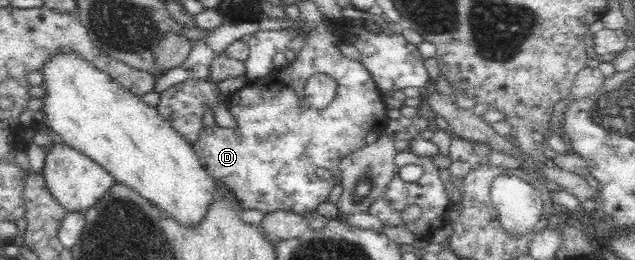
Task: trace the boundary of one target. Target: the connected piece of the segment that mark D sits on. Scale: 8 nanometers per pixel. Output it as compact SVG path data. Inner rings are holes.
M325 18L324 22L321 22L319 26L311 32L307 41L303 46L301 46L301 50L294 64L288 64L285 68L281 68L279 70L274 69L265 77L247 80L248 82L243 86L243 88L237 90L237 92L229 97L228 110L237 122L237 126L234 129L220 127L216 124L214 127L205 125L201 132L199 132L198 140L192 145L196 155L199 157L199 161L207 170L209 177L215 181L217 186L222 190L230 192L230 194L237 199L237 203L241 205L242 209L261 210L261 212L264 213L275 212L275 210L287 210L300 215L309 215L310 213L313 213L321 202L328 200L329 192L331 192L333 185L340 182L340 163L343 161L343 158L345 158L345 156L349 156L349 154L356 150L369 146L379 138L379 135L382 135L385 132L385 127L390 119L387 115L388 110L382 100L383 94L377 87L375 80L368 72L368 69L360 62L360 60L346 58L342 54L341 50L337 46L339 41L341 41L341 36L342 35L337 26L334 26L331 20ZM315 74L327 74L338 83L335 99L323 110L312 108L304 100L303 96L303 88L306 86L308 79ZM318 168L329 170L329 172L332 173L331 176L333 178L331 178L331 180L321 180L321 178L316 174Z

